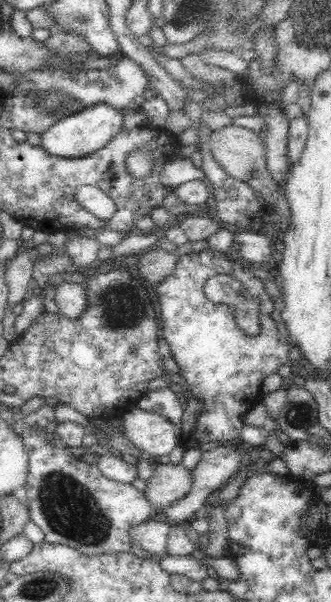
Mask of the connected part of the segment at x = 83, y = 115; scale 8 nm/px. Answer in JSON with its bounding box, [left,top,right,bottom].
[40,103,123,158]

